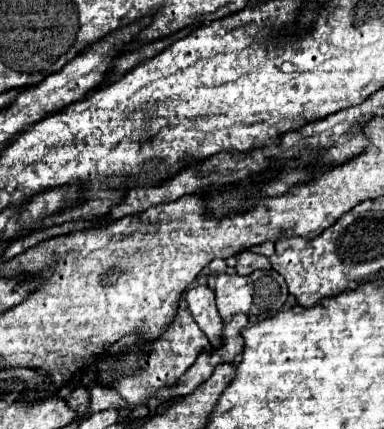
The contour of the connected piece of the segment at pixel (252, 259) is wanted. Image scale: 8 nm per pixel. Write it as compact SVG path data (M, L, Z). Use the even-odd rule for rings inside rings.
M240 252L238 258L236 258L236 272L240 276L246 276L250 272L255 270L270 270L272 264L266 256L260 256L260 254L252 254L252 252Z

